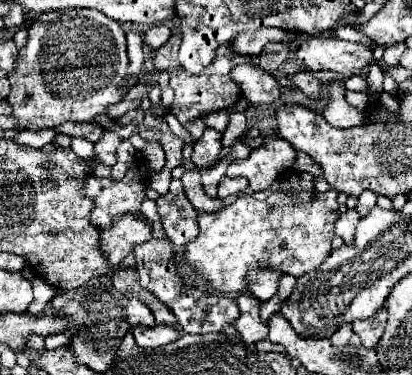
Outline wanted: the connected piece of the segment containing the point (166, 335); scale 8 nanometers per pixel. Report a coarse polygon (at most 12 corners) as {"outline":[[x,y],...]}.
{"outline":[[172,325],[134,327],[140,347],[156,349],[180,337]]}

